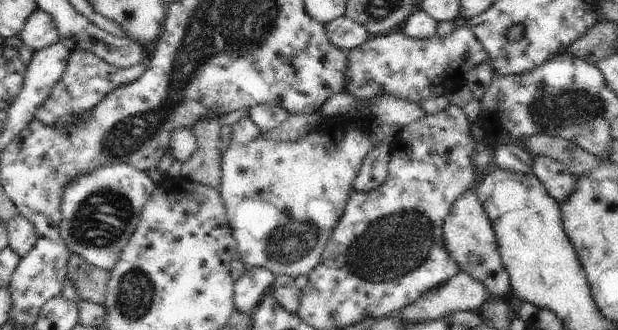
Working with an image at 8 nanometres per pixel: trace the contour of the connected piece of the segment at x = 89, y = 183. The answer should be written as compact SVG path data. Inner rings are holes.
M124 163L104 165L72 179L66 185L62 195L62 222L59 226L60 236L68 250L71 254L81 256L87 263L95 267L111 271L136 231L144 205L150 200L150 195L153 195L156 189L157 184L153 183L146 172L138 170L134 165Z

